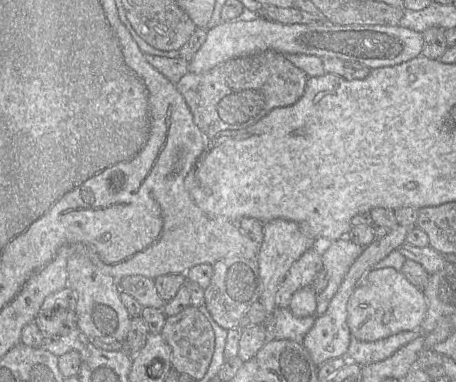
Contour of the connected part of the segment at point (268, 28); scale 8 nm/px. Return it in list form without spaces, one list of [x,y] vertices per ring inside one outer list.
[[[243,16],[236,21],[221,22],[208,31],[207,39],[189,62],[189,72],[205,73],[232,58],[266,50],[282,54],[306,54],[322,58],[339,58],[361,63],[370,69],[394,66],[421,55],[423,34],[400,25],[322,25],[282,24],[260,17]]]

